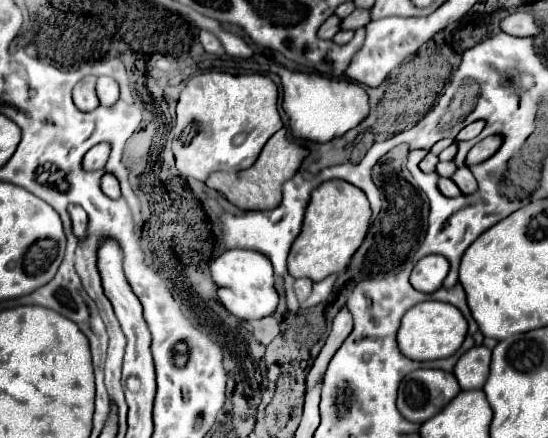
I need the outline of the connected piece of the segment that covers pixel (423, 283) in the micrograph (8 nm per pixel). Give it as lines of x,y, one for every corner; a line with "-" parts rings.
429,255
415,265
411,273
411,285
417,291
433,293
443,285
447,273
449,273
449,261
443,255

